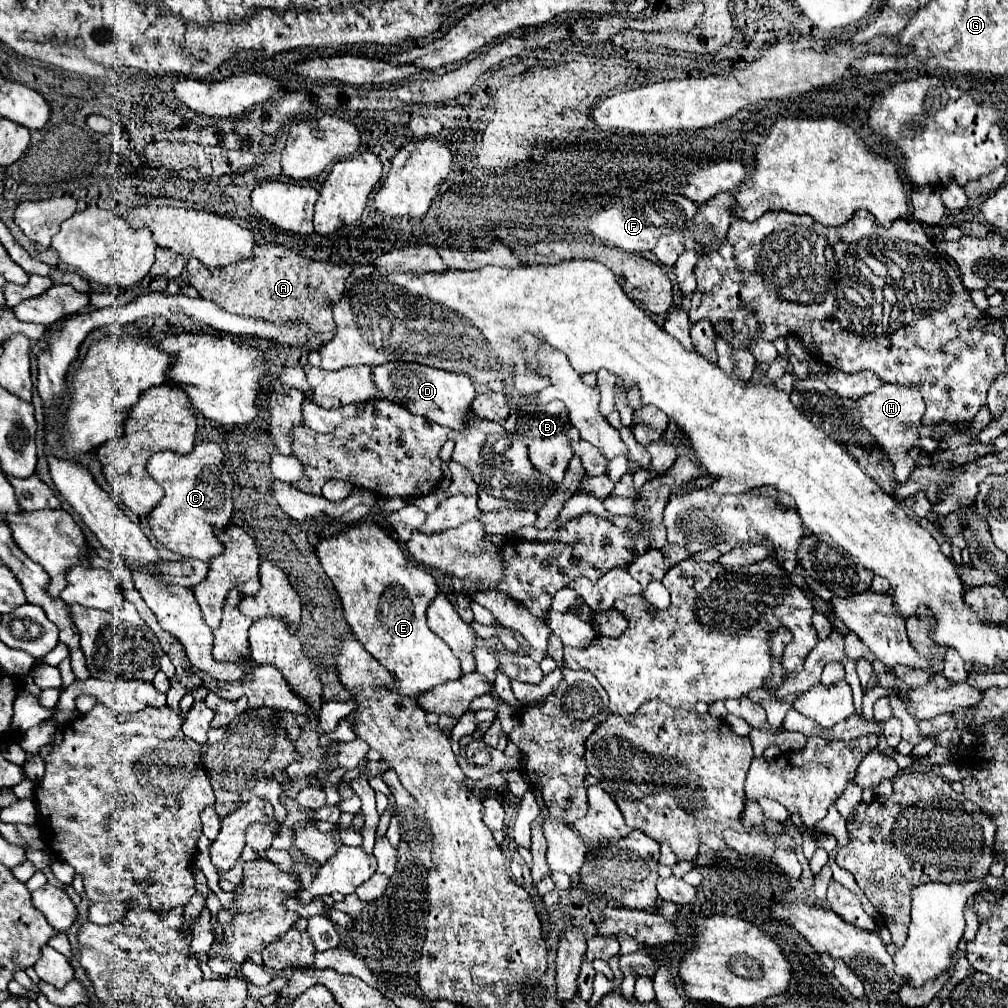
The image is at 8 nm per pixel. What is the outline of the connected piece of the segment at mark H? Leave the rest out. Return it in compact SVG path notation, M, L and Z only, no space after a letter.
M884 384L878 390L864 394L854 400L854 406L860 416L860 426L866 428L872 436L878 448L882 448L888 454L888 460L894 464L892 480L904 484L910 476L910 472L916 468L916 460L910 458L910 448L918 440L918 426L920 418L924 414L924 400L916 388L902 388L898 384Z

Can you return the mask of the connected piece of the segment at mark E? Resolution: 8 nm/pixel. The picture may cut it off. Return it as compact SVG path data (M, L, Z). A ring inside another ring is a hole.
M360 522L354 528L330 536L316 546L318 560L334 584L346 622L356 640L392 674L398 692L416 696L462 676L460 662L452 650L426 624L426 608L436 596L434 576L412 564L400 544L374 522Z

